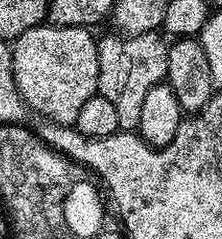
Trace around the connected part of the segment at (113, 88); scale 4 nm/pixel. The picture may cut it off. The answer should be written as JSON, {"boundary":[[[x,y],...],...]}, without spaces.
{"boundary":[[[160,31],[144,32],[134,36],[112,35],[97,40],[99,54],[97,90],[100,96],[107,98],[107,102],[111,102],[111,107],[115,109],[115,114],[119,117],[119,129],[137,130],[141,127],[139,117],[151,86],[162,83],[169,75],[167,70],[169,44]]]}

